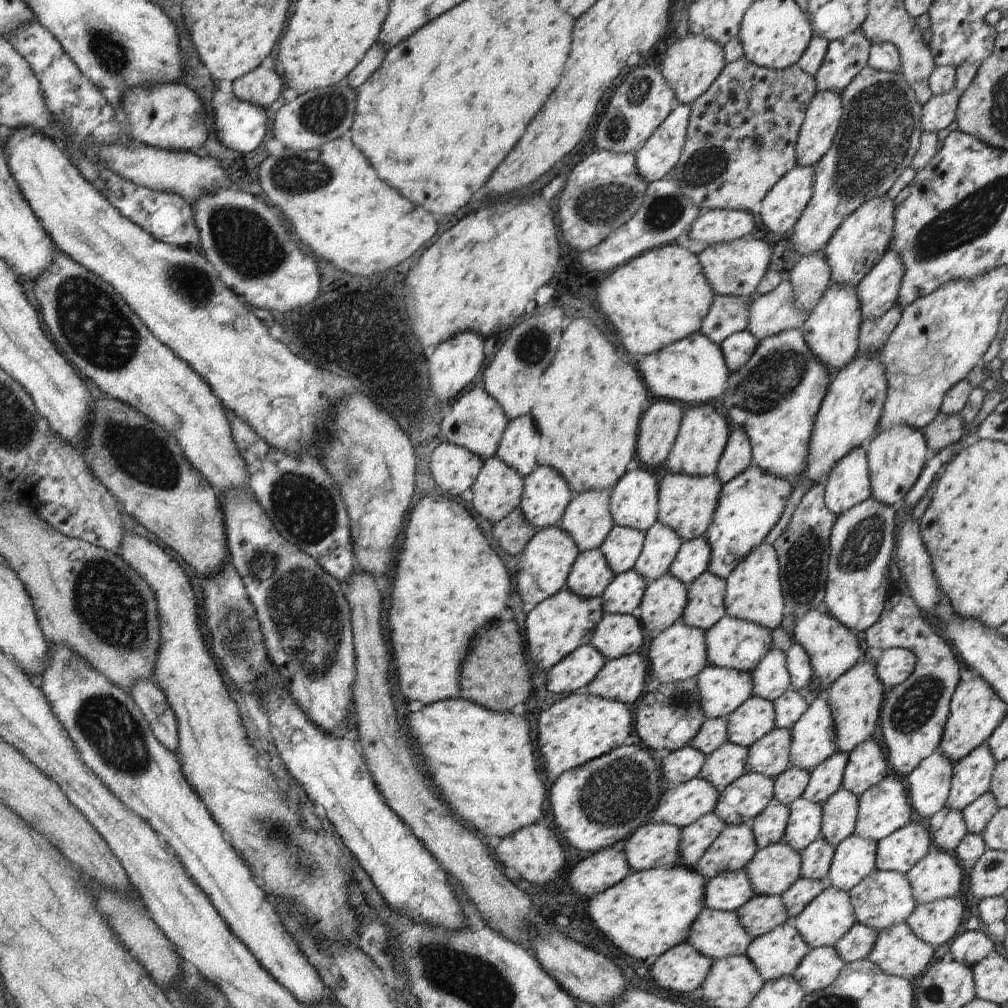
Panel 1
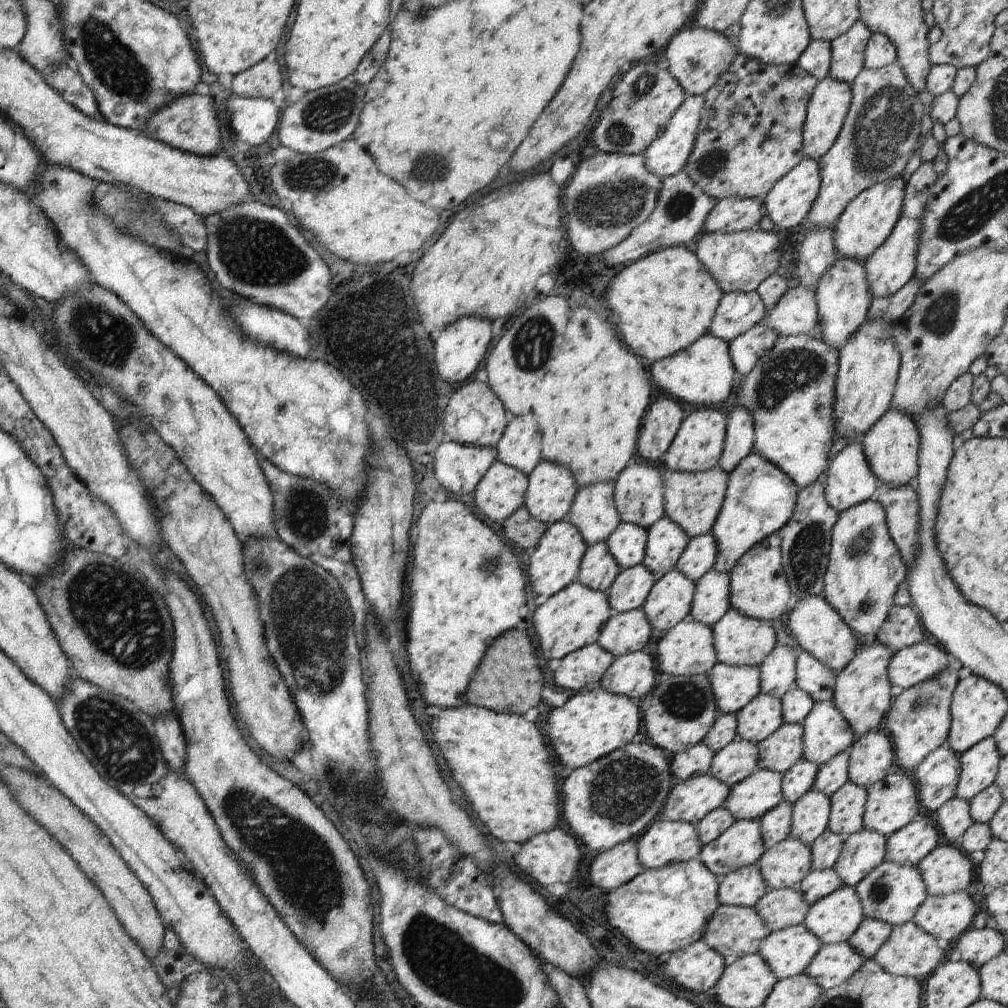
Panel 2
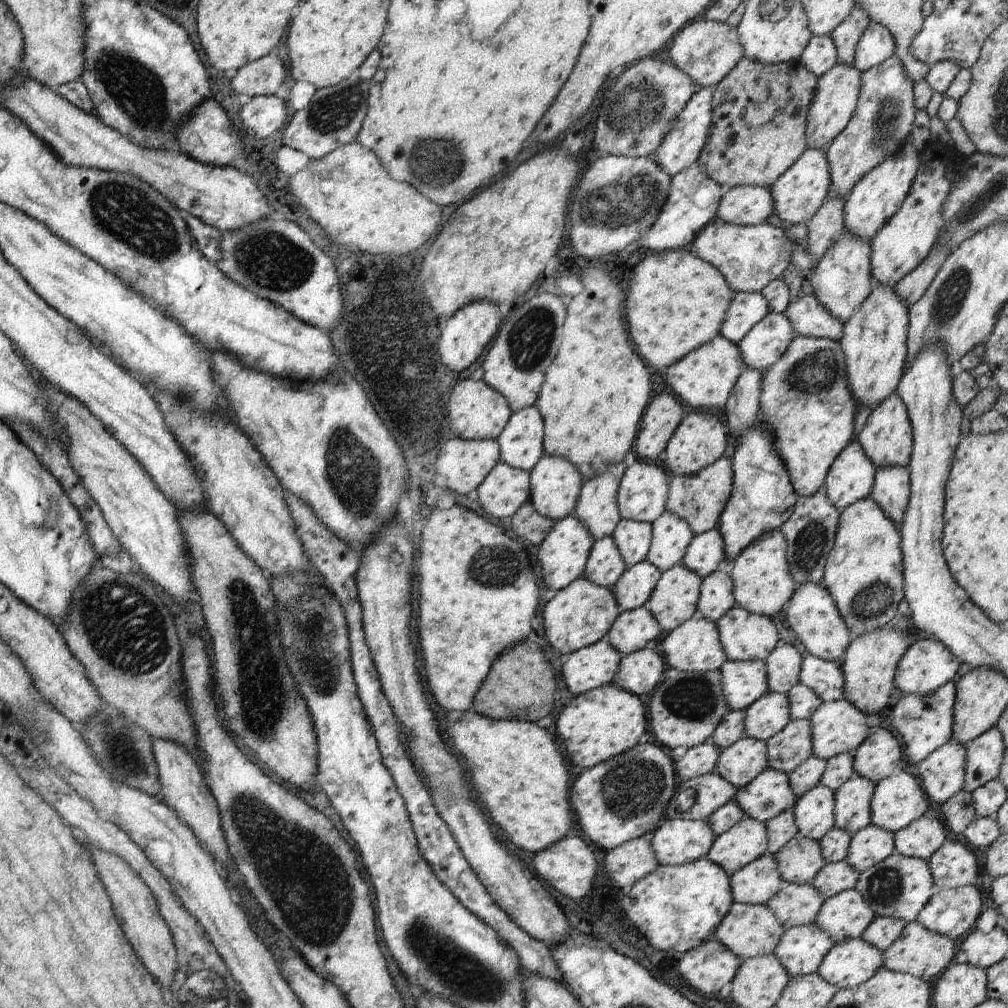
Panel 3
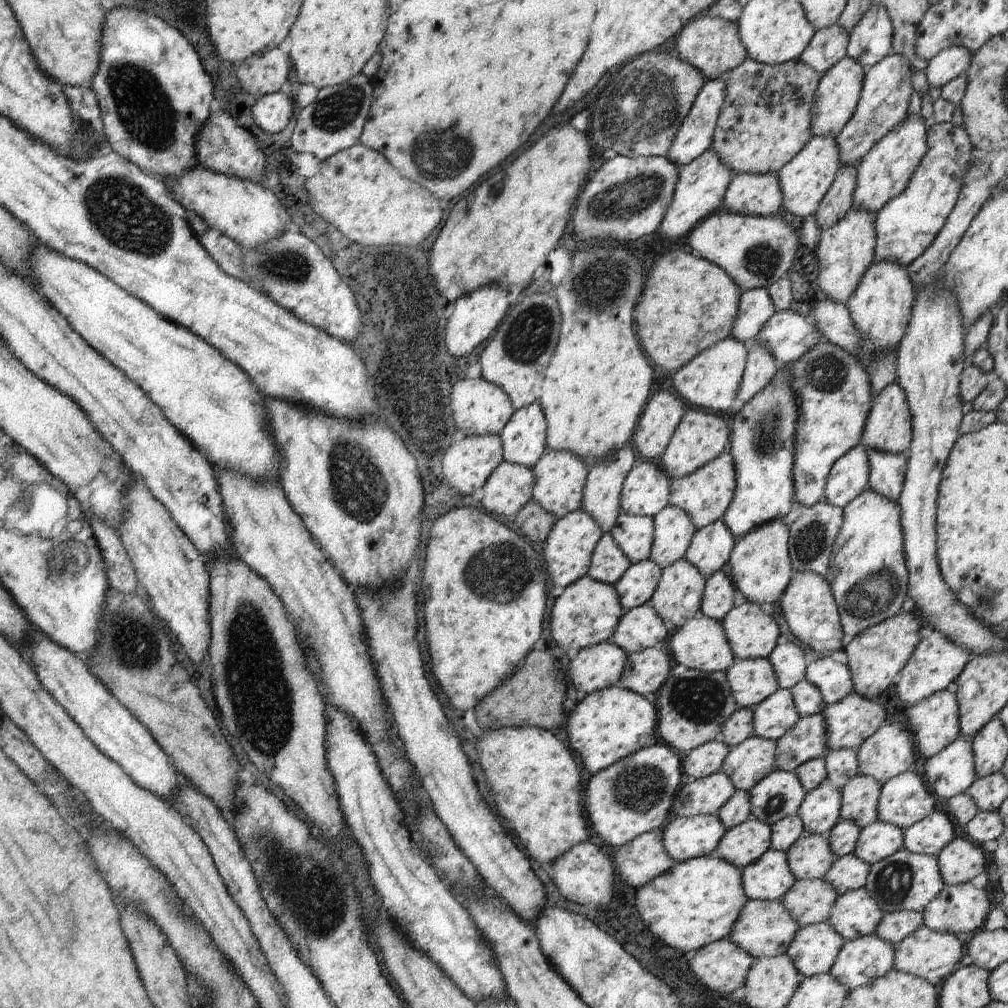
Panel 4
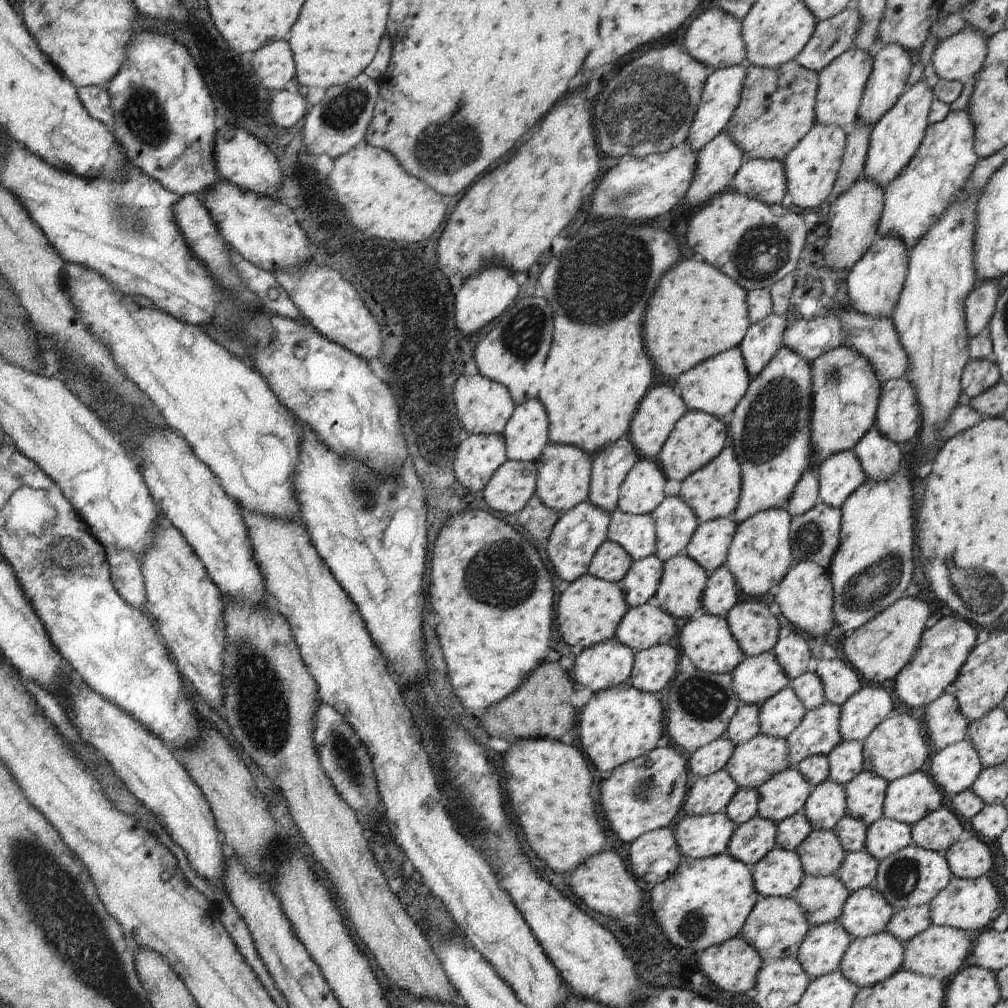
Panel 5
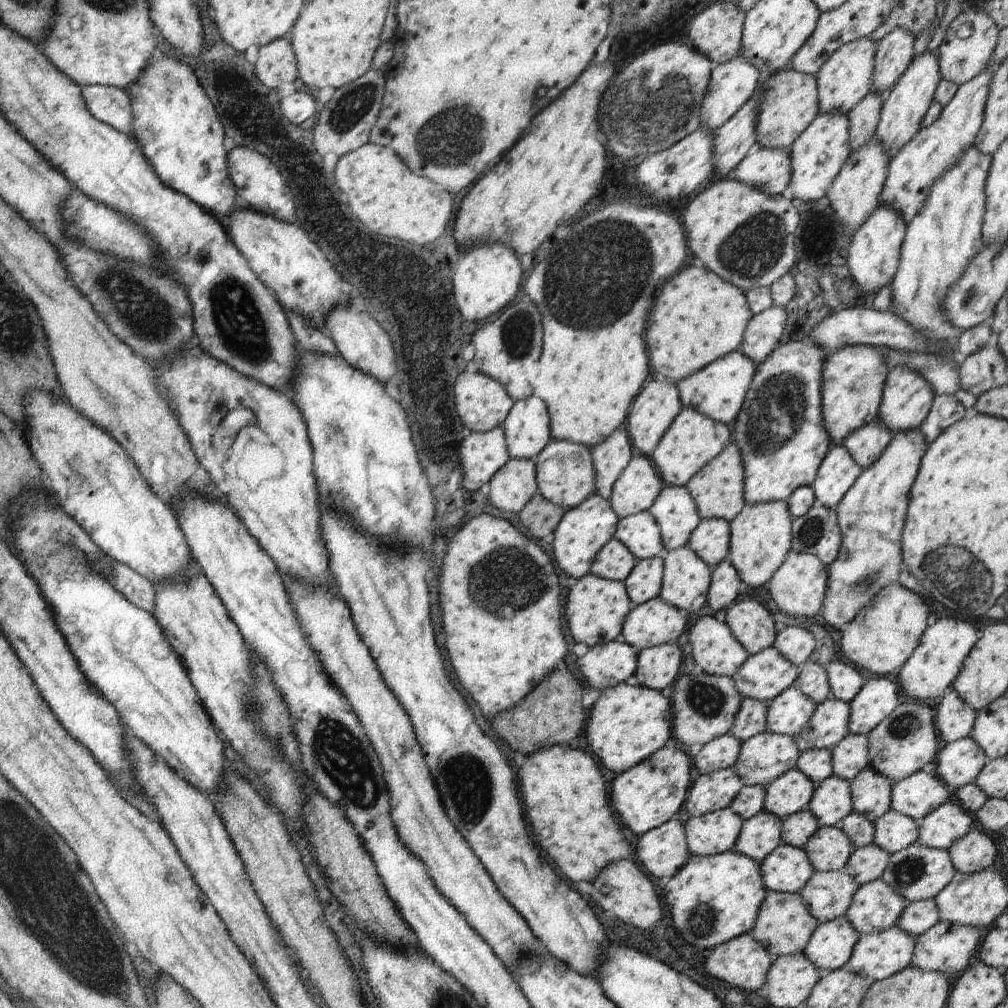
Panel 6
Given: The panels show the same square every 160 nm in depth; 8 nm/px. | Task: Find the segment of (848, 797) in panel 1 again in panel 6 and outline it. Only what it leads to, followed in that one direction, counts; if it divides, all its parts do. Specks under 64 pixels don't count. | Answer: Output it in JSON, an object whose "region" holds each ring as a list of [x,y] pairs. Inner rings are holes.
{"region":[[[866,766],[850,783],[853,811],[864,814],[873,823],[890,809],[893,781]]]}

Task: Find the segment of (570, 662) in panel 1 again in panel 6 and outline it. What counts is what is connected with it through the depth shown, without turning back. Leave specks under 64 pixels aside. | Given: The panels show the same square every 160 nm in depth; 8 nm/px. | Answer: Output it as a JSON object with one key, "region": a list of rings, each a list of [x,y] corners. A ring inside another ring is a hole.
{"region":[[[620,639],[590,647],[577,664],[591,688],[603,691],[632,679],[639,650]]]}

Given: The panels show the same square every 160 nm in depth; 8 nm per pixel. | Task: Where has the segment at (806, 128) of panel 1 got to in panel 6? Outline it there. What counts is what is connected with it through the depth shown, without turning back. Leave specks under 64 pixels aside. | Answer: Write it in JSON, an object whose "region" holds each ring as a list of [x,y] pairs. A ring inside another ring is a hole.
{"region":[[[862,37],[855,41],[850,41],[833,52],[826,62],[815,74],[818,89],[818,106],[820,113],[842,113],[847,115],[868,93],[871,92],[873,82],[873,70],[875,65],[876,44],[868,37]]]}

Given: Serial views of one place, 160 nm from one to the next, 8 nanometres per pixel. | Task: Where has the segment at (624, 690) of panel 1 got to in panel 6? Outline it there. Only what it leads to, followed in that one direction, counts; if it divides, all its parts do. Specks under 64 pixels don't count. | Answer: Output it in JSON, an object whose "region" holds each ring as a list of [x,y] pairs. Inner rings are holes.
{"region":[[[666,643],[643,648],[637,654],[637,667],[630,685],[648,687],[655,691],[664,690],[683,671],[684,654],[677,643]]]}

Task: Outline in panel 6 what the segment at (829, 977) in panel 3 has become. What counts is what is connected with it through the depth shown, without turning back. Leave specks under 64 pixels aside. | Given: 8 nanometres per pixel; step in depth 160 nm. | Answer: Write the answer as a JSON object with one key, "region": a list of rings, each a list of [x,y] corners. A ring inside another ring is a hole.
{"region":[[[897,924],[883,931],[862,935],[854,945],[850,960],[843,966],[850,972],[858,973],[872,981],[881,981],[901,970],[904,970],[912,960],[916,939]]]}

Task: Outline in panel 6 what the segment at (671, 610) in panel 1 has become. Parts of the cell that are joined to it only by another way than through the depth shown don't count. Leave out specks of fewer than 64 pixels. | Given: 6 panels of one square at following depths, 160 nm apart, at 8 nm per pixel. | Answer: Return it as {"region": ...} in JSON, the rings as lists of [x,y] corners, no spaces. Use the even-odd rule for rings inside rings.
{"region":[[[688,546],[667,551],[662,559],[664,570],[659,597],[687,613],[698,612],[707,604],[712,568]]]}

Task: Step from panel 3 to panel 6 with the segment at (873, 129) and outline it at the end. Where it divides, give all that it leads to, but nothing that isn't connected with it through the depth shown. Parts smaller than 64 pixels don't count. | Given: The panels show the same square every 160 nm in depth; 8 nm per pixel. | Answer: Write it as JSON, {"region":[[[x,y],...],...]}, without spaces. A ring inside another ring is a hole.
{"region":[[[901,28],[891,30],[876,44],[875,65],[871,92],[886,95],[900,80],[904,71],[913,61],[912,35]]]}

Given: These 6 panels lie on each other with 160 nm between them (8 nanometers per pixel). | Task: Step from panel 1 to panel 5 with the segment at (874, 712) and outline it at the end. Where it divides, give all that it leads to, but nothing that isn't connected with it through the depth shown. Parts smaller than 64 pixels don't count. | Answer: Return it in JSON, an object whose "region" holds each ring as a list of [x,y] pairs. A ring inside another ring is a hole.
{"region":[[[917,596],[900,597],[886,610],[877,614],[870,622],[861,626],[858,630],[847,633],[844,642],[844,652],[848,658],[848,664],[863,679],[872,684],[882,684],[884,680],[892,680],[910,662],[918,648],[922,633],[930,618],[930,610],[926,602]]]}

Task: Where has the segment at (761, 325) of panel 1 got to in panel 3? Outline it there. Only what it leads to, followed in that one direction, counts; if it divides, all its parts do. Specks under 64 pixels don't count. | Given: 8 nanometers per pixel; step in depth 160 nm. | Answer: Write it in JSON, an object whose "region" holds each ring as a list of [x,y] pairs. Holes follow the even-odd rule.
{"region":[[[809,289],[799,299],[795,298],[783,314],[790,320],[794,332],[800,334],[800,337],[822,338],[836,342],[842,340],[842,322],[833,318]]]}

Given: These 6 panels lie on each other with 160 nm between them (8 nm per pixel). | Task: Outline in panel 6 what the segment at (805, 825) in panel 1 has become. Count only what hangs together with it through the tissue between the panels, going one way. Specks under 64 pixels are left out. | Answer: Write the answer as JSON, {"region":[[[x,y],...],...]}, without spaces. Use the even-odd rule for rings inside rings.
{"region":[[[832,774],[816,786],[808,809],[814,813],[820,827],[834,827],[853,811],[850,783]]]}

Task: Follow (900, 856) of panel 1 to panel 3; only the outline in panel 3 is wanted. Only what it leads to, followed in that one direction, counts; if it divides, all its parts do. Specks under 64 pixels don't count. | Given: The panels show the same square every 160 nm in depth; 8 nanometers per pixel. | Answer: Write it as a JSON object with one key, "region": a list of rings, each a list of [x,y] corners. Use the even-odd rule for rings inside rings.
{"region":[[[929,812],[919,820],[912,822],[907,828],[894,833],[896,852],[902,854],[902,856],[912,856],[929,861],[947,840],[946,831],[948,831],[948,829],[942,821],[936,812]]]}

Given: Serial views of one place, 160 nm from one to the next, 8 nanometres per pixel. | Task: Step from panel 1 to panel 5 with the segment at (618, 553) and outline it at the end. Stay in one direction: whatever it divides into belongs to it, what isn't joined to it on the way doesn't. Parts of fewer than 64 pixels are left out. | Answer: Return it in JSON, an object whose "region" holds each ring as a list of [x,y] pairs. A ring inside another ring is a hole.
{"region":[[[620,510],[611,514],[607,540],[620,545],[634,561],[655,554],[655,520],[651,514],[631,515]]]}

